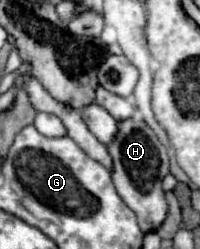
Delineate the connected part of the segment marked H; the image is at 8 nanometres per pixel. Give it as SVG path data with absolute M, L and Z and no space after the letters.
M127 119L119 123L119 135L115 137L115 143L111 143L111 147L107 149L113 157L111 177L117 187L117 193L125 201L125 205L137 215L141 231L151 233L159 229L159 225L165 221L167 215L165 191L161 189L163 177L169 173L169 157L165 147L159 143L153 129L149 129L143 121Z

